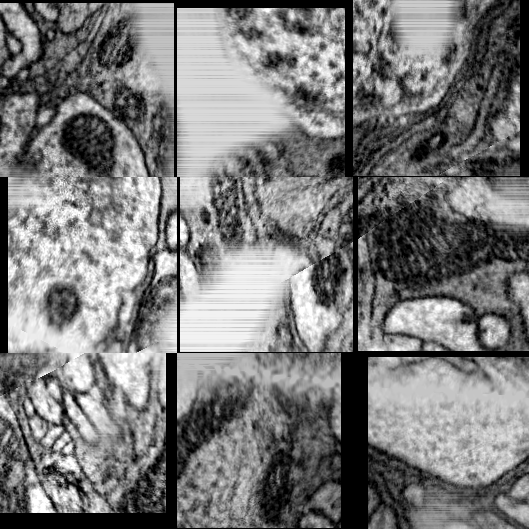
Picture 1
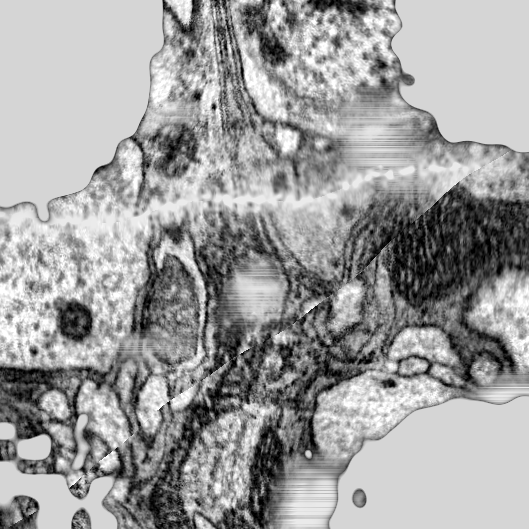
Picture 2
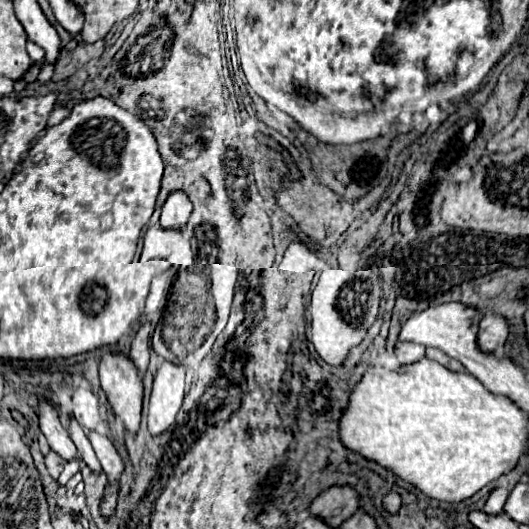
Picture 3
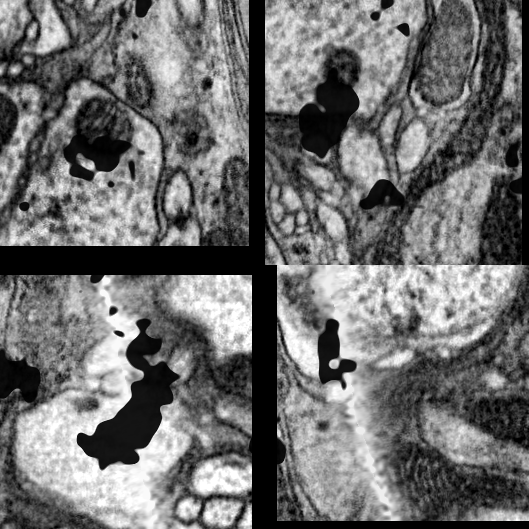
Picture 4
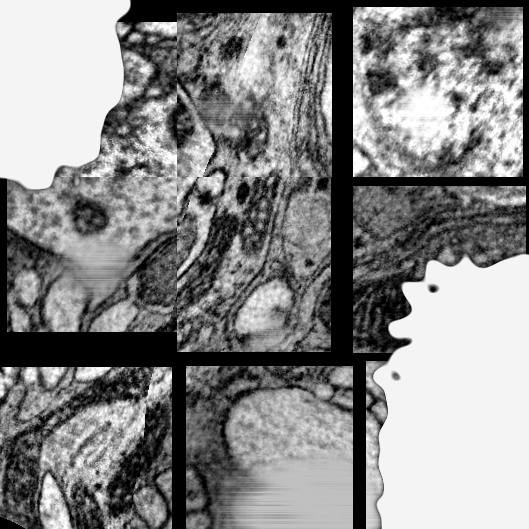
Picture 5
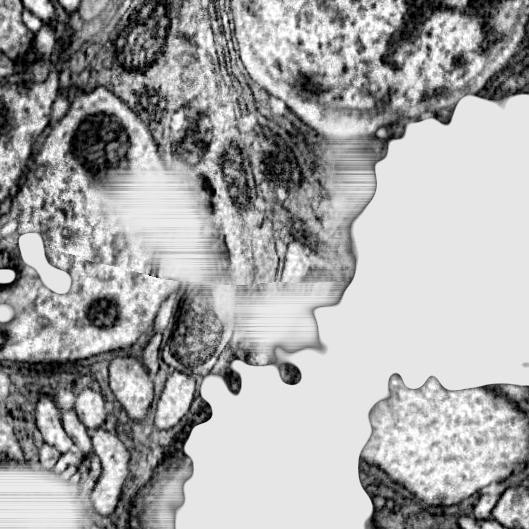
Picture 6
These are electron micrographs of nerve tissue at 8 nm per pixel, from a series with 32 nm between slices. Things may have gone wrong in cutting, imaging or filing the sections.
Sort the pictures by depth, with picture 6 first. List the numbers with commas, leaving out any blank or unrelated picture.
6, 3, 1, 5, 2, 4

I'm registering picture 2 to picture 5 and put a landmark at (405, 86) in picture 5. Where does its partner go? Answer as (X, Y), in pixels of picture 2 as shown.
(291, 49)

